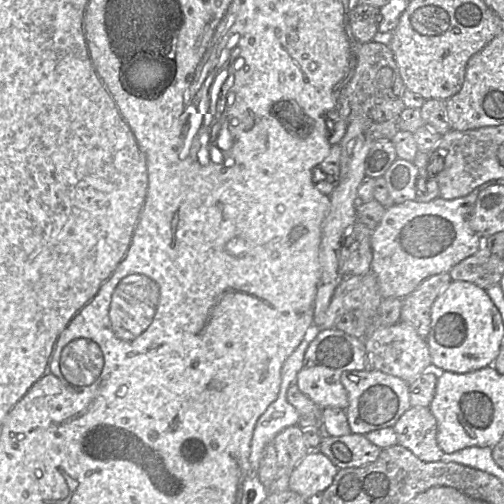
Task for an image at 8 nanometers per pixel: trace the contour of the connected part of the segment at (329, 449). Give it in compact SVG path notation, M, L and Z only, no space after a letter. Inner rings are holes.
M362 434L343 436L325 435L316 449L324 454L337 468L357 468L374 462L381 448L371 443Z

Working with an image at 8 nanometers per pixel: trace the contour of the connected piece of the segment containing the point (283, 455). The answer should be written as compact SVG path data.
M289 426L274 438L278 470L274 481L268 488L269 493L288 490L288 481L292 471L310 451L305 444L303 431L298 426Z

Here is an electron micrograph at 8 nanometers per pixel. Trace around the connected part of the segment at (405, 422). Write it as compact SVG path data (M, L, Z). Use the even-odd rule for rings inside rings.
M411 407L399 418L392 428L397 437L397 445L405 447L418 459L426 463L441 461L444 452L438 446L437 421L429 407Z

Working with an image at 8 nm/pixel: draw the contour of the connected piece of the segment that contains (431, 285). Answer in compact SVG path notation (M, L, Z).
M449 273L436 274L421 282L411 294L402 298L400 322L411 324L422 338L426 338L430 330L431 307L451 282Z

